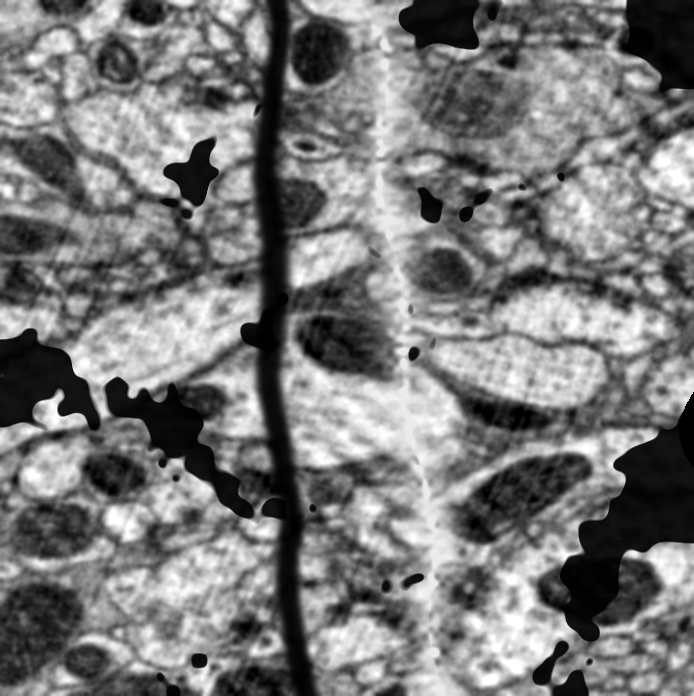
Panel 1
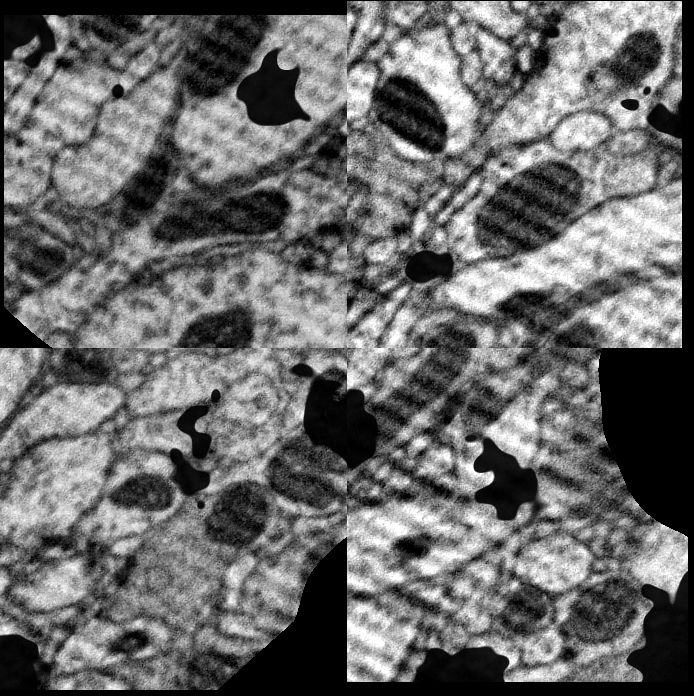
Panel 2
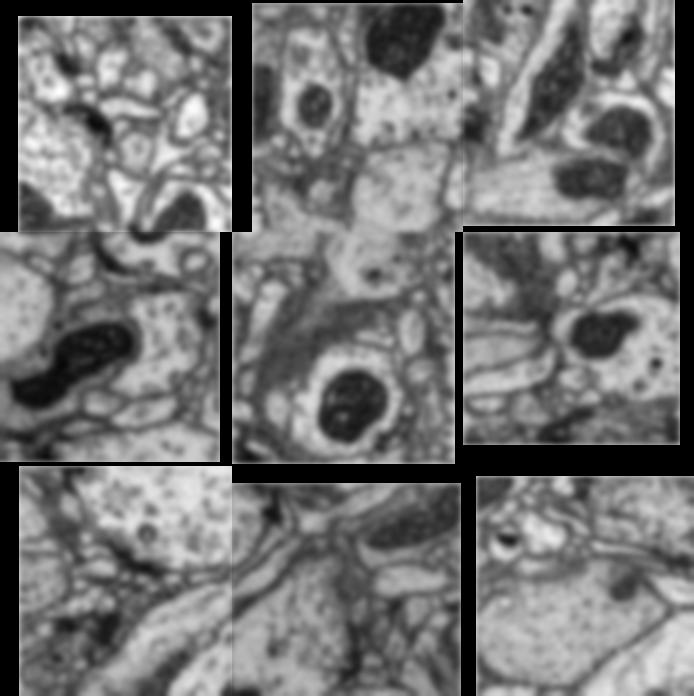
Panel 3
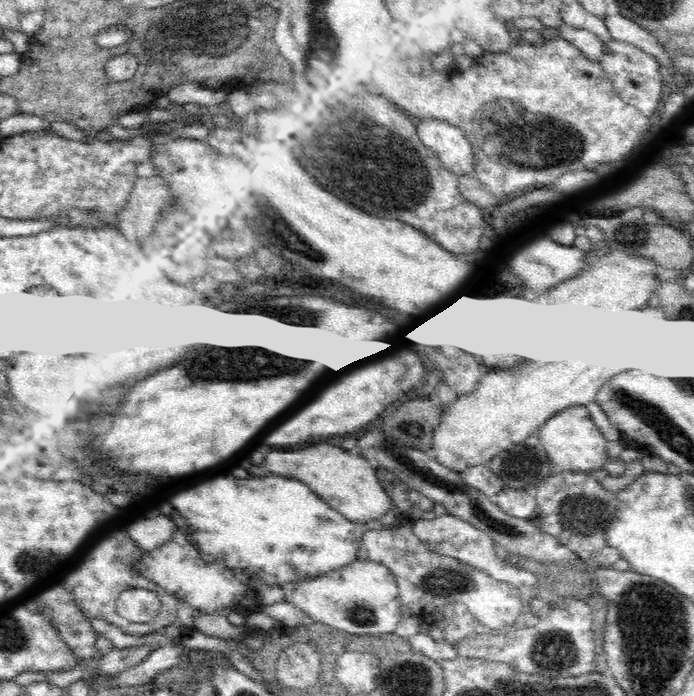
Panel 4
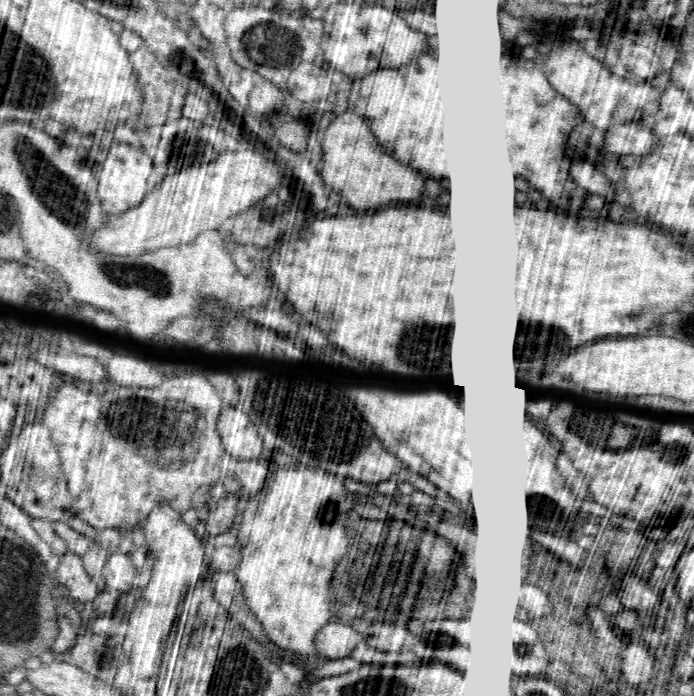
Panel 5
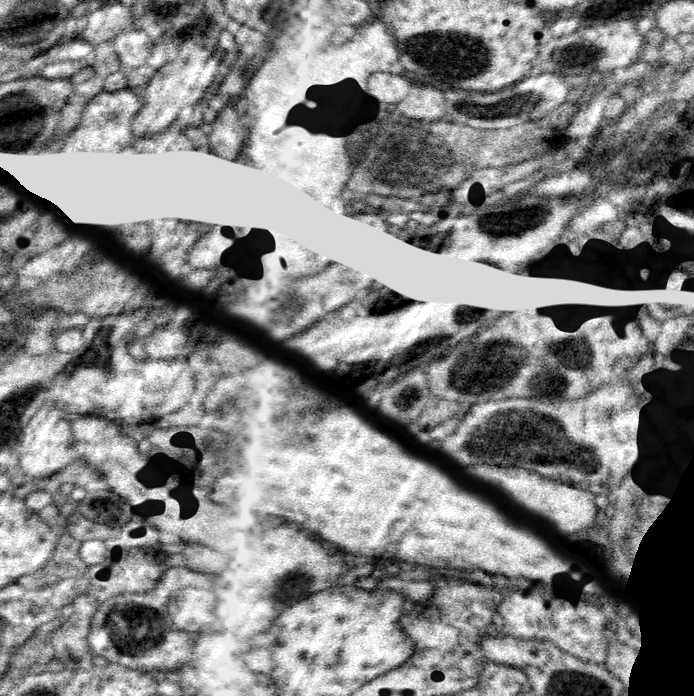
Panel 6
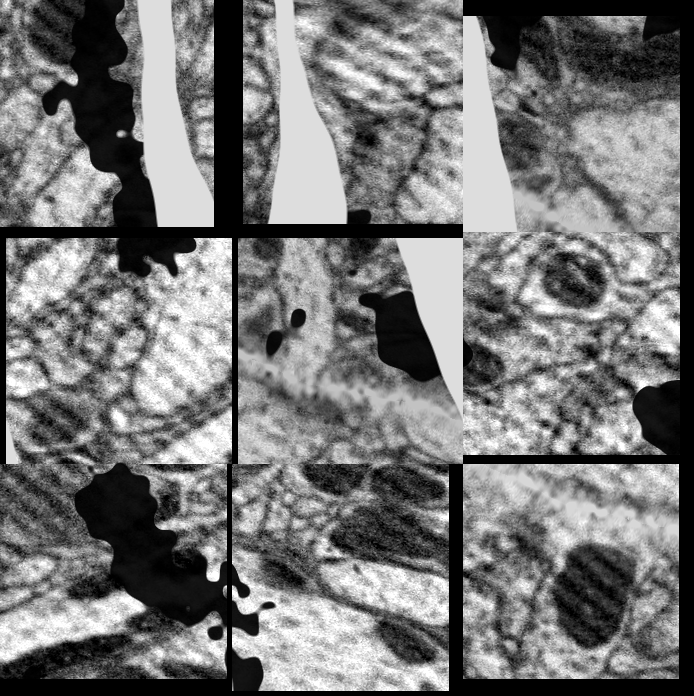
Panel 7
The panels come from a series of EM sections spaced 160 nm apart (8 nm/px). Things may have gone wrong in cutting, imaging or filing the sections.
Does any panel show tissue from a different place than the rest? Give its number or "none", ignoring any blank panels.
3

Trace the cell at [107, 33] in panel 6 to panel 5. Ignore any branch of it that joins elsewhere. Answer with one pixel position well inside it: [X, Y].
[70, 571]

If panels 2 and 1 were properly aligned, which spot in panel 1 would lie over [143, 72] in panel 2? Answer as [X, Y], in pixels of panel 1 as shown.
[461, 339]

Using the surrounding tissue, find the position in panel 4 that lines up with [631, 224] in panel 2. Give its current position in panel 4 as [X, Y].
[434, 267]

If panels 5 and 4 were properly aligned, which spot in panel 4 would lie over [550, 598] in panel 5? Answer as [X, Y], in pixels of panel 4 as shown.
[106, 48]

